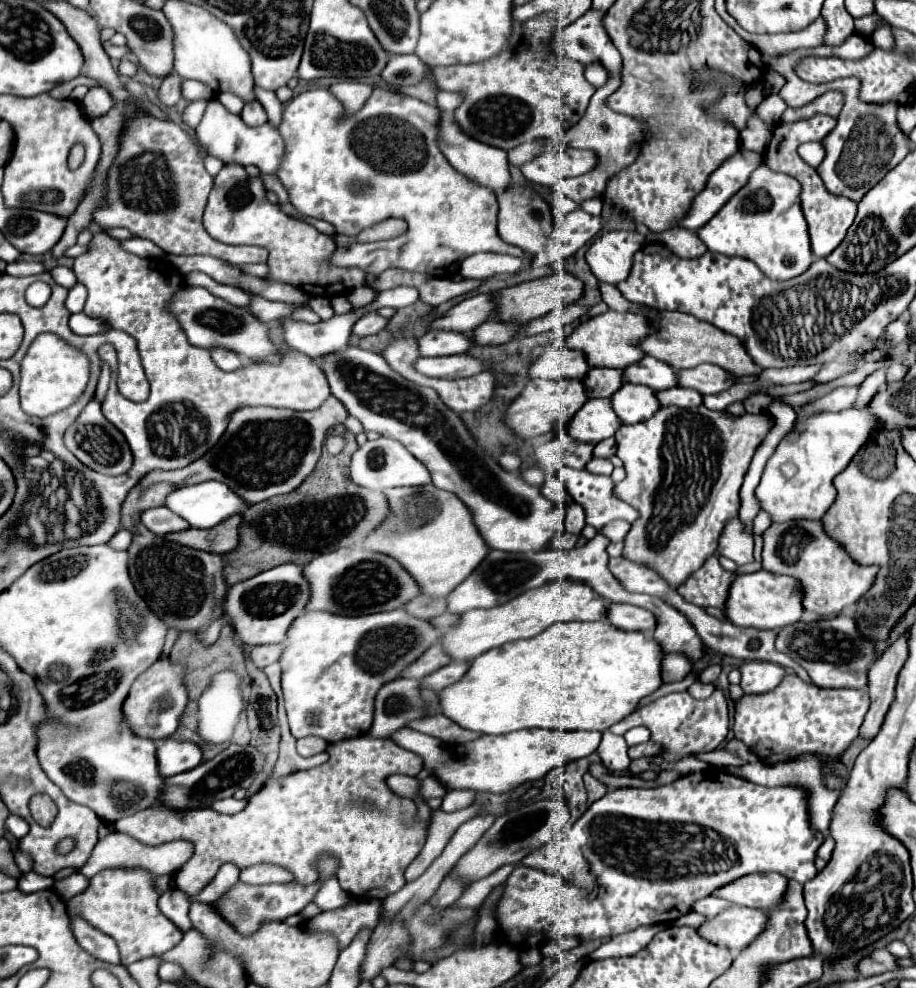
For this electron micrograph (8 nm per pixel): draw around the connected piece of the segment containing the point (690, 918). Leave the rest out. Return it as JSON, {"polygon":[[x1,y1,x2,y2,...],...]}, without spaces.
{"polygon":[[690,911,688,915,684,915,684,917,676,919,674,923,676,923,676,925,692,925,694,929,698,929,704,921,706,921,706,917,704,917,704,915,700,915,700,913,696,913,696,911]]}

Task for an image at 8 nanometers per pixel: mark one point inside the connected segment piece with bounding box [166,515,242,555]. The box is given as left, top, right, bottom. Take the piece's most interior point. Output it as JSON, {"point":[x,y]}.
{"point":[223,538]}

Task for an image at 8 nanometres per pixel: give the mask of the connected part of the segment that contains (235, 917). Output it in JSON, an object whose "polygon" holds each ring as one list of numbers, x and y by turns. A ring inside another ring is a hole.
{"polygon":[[322,855,317,862,318,881,312,885,298,885,298,883,284,883,284,885,246,885,246,883,236,883,224,897,220,897,216,901,216,905,220,907,220,913,244,935,256,931,264,921,276,921,276,919,286,919,290,915,300,913,308,903,312,903,314,895,318,893,320,885,334,877,338,871,338,859,334,859,332,855]]}

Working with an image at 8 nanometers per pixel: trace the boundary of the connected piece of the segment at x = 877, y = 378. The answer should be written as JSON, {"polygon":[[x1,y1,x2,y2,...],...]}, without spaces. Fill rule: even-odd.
{"polygon":[[878,369,870,377,866,377,866,381,862,383,862,389,860,389,856,407,858,409,864,409,864,405,868,403,868,399,874,397,874,393,878,393,878,389,880,389,882,383,886,383,886,369]]}

